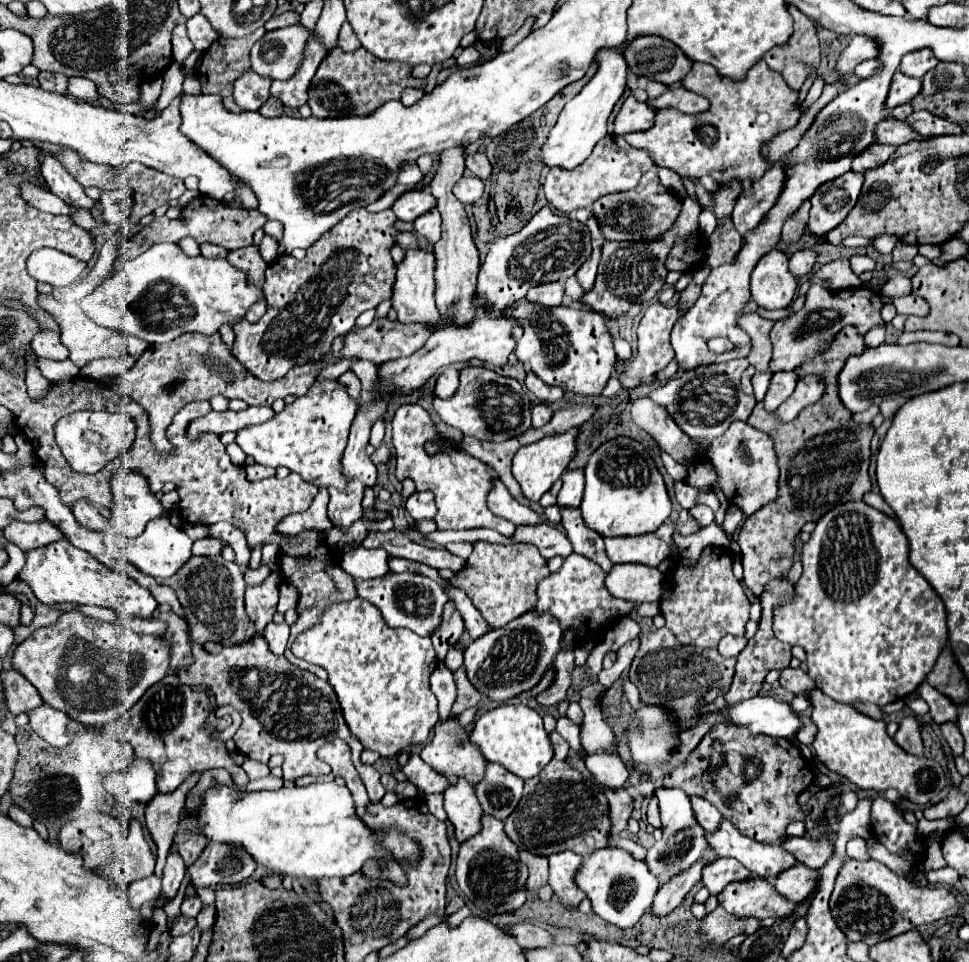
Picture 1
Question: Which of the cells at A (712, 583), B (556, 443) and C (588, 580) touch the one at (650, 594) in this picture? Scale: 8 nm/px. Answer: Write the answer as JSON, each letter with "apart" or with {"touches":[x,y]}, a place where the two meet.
{"A":{"touches":[662,589]},"B":"apart","C":{"touches":[614,595]}}

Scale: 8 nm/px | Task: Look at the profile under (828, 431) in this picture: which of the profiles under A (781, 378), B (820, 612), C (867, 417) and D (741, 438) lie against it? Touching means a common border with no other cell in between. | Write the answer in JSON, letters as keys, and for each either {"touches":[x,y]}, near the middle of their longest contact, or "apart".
{"A":{"touches":[766,408]},"B":{"touches":[835,506]},"C":{"touches":[860,423]},"D":{"touches":[777,465]}}

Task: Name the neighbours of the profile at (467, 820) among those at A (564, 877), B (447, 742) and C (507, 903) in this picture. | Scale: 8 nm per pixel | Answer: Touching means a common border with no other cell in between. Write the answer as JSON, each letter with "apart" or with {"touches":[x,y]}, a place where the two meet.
{"A":"apart","B":{"touches":[463,779]},"C":{"touches":[476,833]}}

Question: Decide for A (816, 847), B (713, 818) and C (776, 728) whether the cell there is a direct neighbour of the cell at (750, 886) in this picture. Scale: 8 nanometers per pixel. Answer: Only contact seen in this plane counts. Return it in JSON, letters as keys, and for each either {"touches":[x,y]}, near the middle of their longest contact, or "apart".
{"A":"apart","B":"apart","C":"apart"}

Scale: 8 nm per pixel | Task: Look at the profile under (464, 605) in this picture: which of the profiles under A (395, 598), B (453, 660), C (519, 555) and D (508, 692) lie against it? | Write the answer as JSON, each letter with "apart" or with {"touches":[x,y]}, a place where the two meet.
{"A":{"touches":[446,593]},"B":"apart","C":{"touches":[471,603]},"D":{"touches":[481,635]}}

